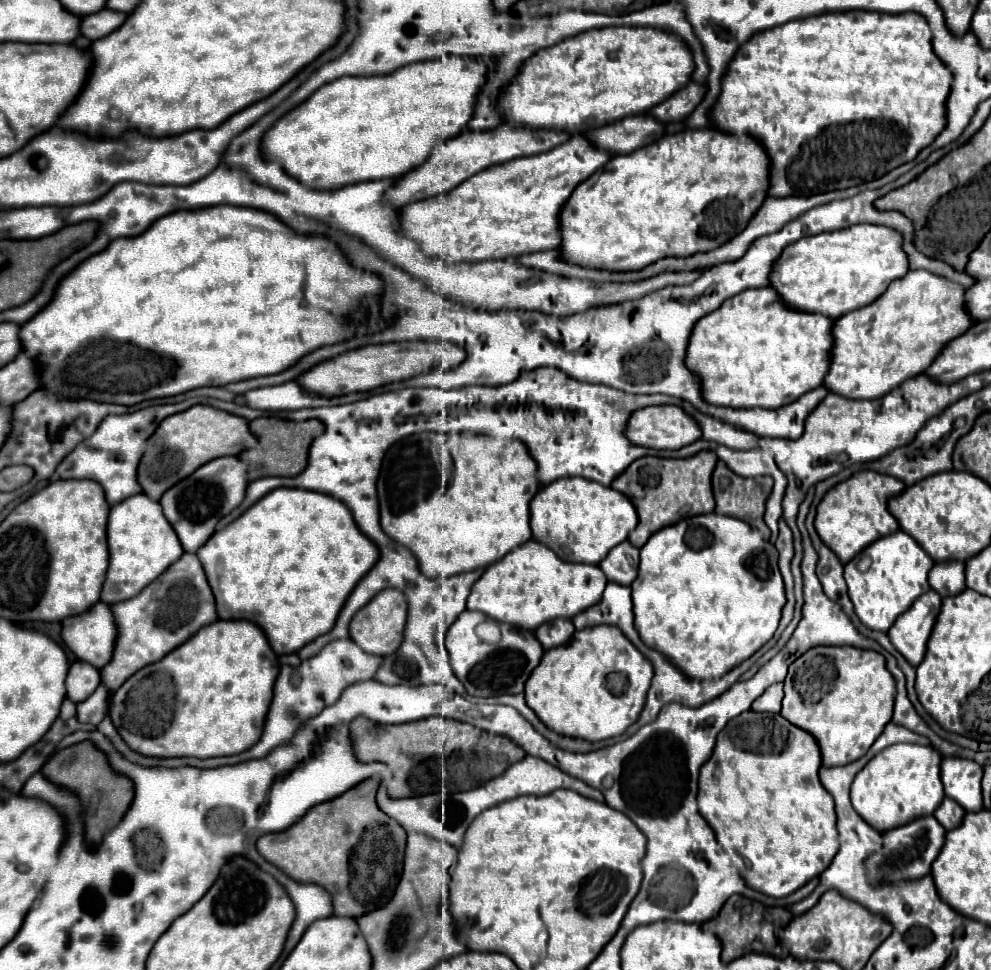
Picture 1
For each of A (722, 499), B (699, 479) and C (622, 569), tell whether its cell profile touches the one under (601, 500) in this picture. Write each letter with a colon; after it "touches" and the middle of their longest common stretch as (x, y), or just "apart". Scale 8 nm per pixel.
A: apart
B: touches (632, 504)
C: touches (611, 550)

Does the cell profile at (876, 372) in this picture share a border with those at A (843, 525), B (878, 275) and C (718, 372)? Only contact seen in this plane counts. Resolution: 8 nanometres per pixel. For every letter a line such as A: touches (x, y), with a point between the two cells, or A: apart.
A: apart
B: touches (874, 299)
C: touches (830, 351)

